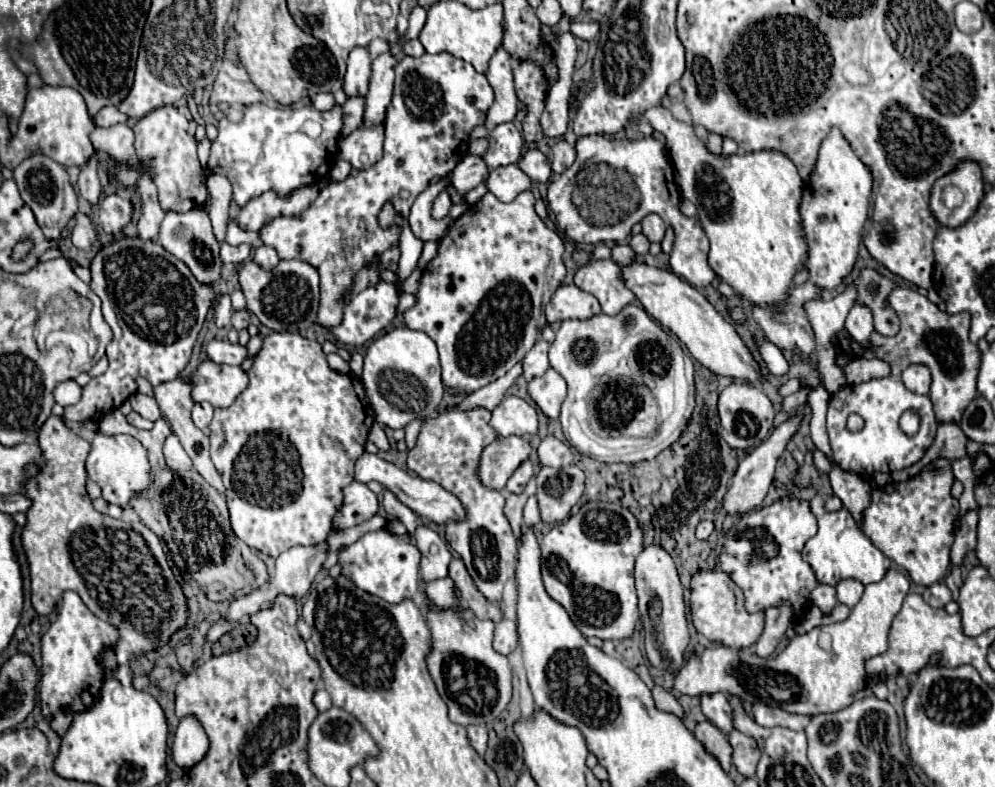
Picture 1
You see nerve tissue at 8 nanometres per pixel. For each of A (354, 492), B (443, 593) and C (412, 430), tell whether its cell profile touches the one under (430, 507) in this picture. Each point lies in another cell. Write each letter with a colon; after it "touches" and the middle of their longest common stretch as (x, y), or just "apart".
A: touches (360, 482)
B: apart
C: apart

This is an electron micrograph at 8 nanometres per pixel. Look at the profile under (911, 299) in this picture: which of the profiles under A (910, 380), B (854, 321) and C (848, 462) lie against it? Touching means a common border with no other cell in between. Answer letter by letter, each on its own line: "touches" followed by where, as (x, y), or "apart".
A: touches (926, 367)
B: touches (868, 338)
C: touches (930, 402)

